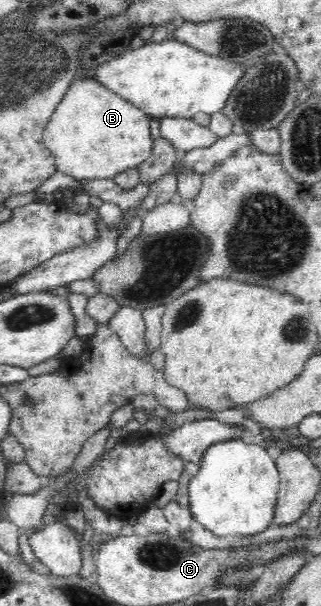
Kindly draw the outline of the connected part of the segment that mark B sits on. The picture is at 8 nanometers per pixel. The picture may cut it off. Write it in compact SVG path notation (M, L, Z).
M77 78L51 114L43 131L43 144L53 154L55 170L82 180L114 178L115 174L136 169L151 155L153 140L150 120L142 109L117 96L92 79Z

